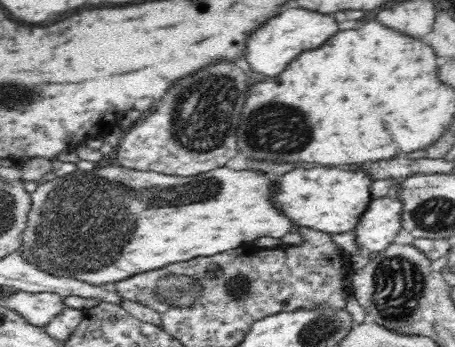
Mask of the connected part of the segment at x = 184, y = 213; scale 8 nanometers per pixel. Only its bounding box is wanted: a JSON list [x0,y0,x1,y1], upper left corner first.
[20,165,292,287]

